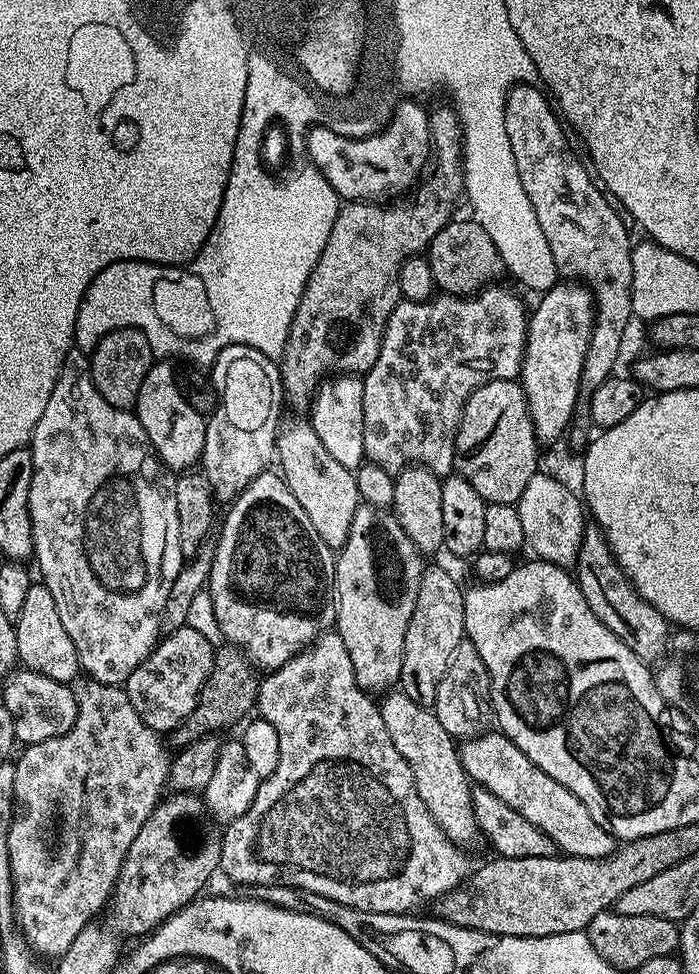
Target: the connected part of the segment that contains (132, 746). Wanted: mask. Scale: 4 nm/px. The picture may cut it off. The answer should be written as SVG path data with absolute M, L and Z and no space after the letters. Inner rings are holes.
M84 678L75 685L74 691L77 698L77 721L74 722L73 728L61 737L27 745L23 749L25 752L20 757L17 755L14 760L16 769L12 791L12 821L8 827L12 907L16 910L16 923L20 929L20 935L28 941L33 953L40 958L49 958L48 956L59 958L62 954L66 954L66 950L70 950L70 944L74 942L74 938L78 938L78 934L82 934L84 927L93 923L107 909L108 901L112 899L112 891L116 889L116 879L122 870L126 854L130 850L130 844L134 842L134 838L138 838L138 830L142 830L146 818L150 818L150 814L160 803L168 784L169 745L161 733L155 732L153 728L146 726L146 722L142 722L142 718L138 718L138 710L130 706L130 698L123 687Z

